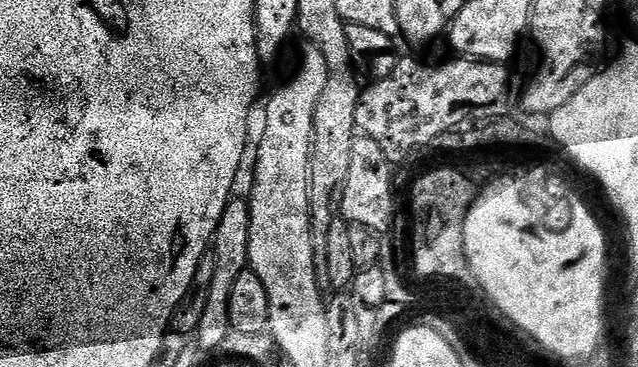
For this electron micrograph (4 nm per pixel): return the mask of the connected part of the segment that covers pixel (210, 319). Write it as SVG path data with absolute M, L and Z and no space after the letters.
M232 199L220 215L220 223L214 232L212 252L216 259L216 275L212 275L212 287L208 291L208 303L204 307L204 316L200 318L200 327L196 334L197 348L218 351L231 331L228 319L228 299L232 295L232 283L247 272L250 264L250 207L245 200Z

